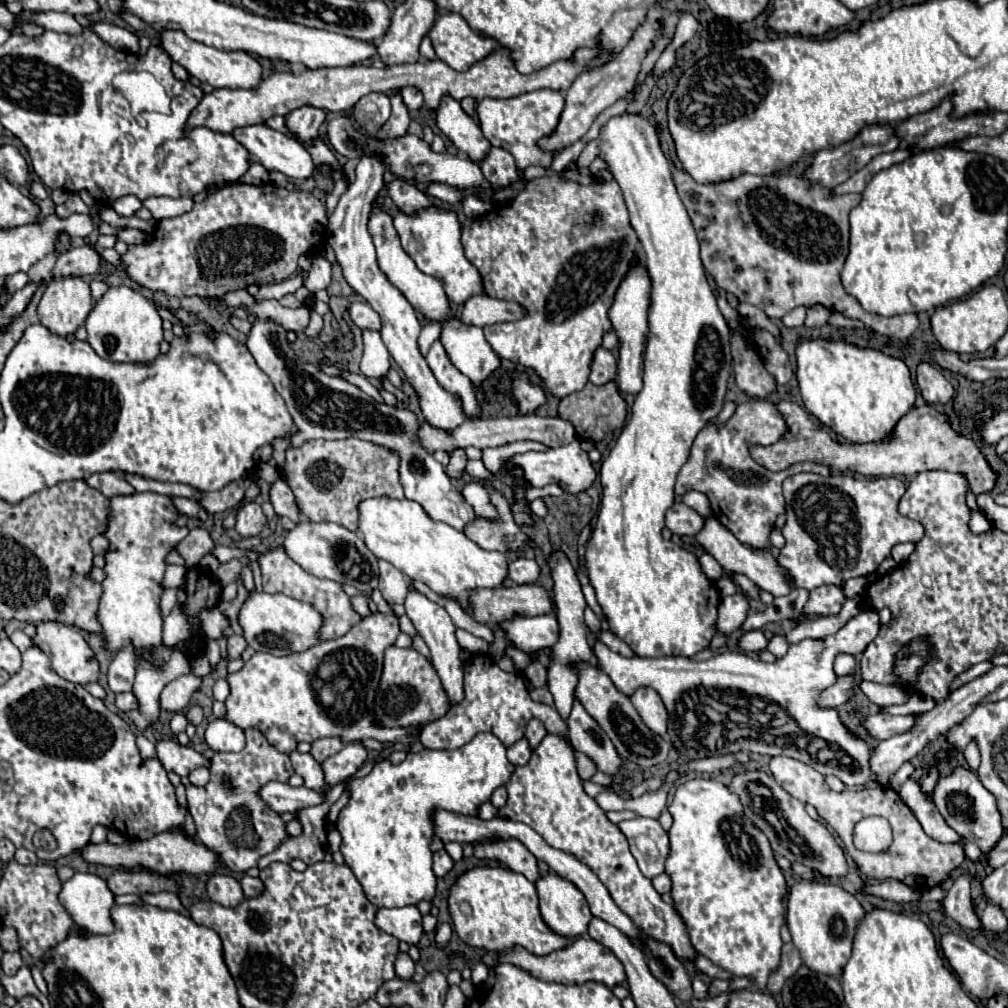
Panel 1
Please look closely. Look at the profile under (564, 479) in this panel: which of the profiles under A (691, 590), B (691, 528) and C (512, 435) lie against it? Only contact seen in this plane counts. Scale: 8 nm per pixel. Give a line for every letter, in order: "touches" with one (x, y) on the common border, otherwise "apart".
A: touches (597, 476)
B: apart
C: touches (563, 444)

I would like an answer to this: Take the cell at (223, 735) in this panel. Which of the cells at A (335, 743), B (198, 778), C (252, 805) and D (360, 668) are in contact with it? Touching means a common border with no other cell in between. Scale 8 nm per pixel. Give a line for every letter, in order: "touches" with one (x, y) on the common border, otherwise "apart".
A: apart
B: apart
C: touches (236, 751)
D: touches (233, 724)

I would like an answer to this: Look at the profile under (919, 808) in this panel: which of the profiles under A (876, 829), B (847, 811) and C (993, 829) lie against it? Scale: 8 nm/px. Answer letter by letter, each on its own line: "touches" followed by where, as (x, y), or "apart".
A: apart
B: touches (922, 826)
C: touches (945, 818)

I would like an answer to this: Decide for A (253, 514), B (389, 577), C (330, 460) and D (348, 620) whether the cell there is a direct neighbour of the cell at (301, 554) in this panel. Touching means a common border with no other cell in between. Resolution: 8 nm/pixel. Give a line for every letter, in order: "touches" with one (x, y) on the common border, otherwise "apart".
A: apart
B: touches (378, 573)
C: touches (332, 522)
D: touches (307, 570)

